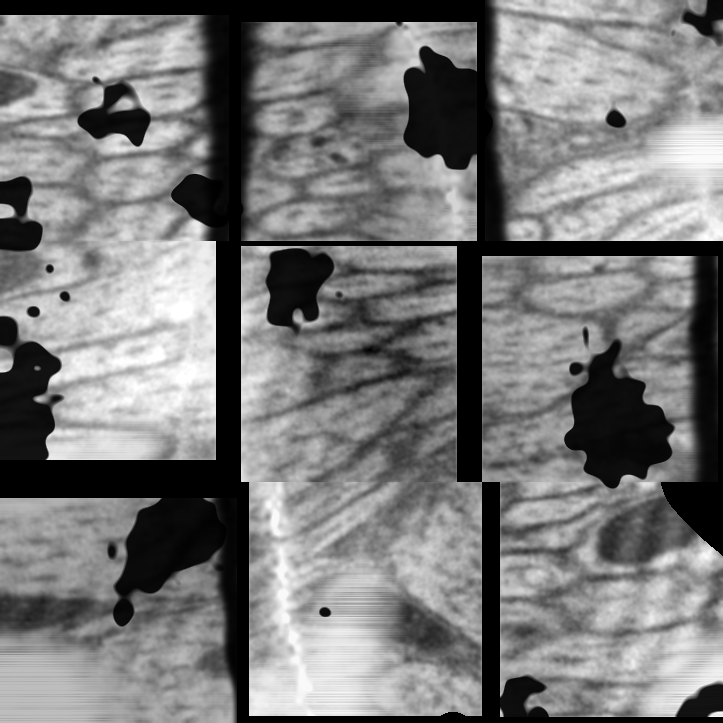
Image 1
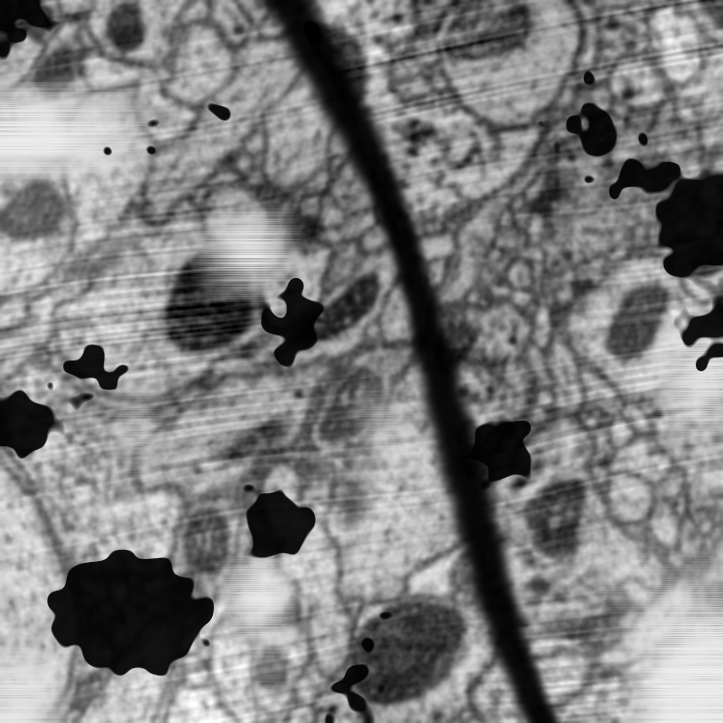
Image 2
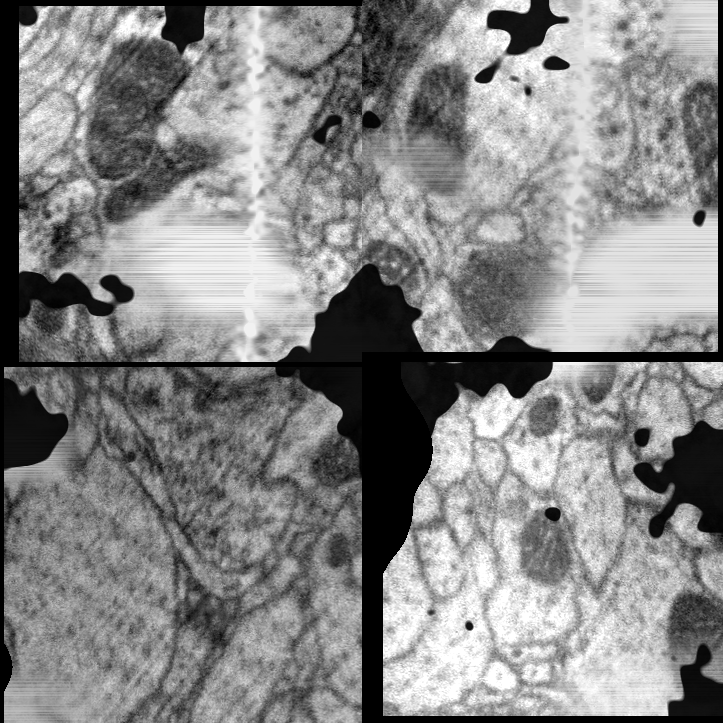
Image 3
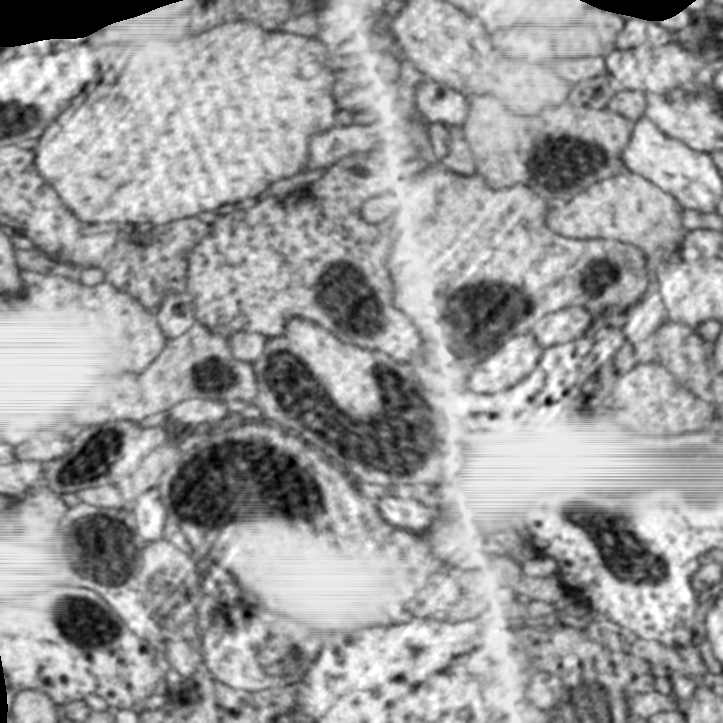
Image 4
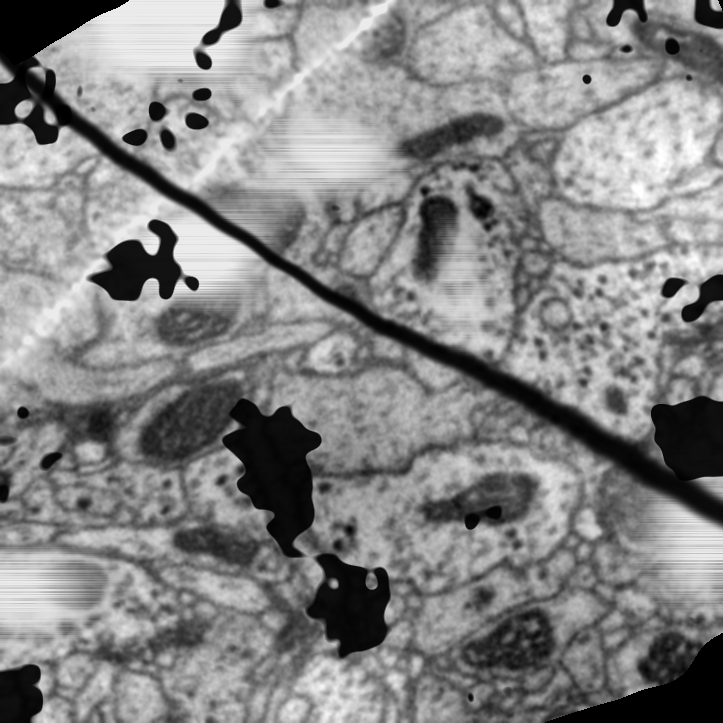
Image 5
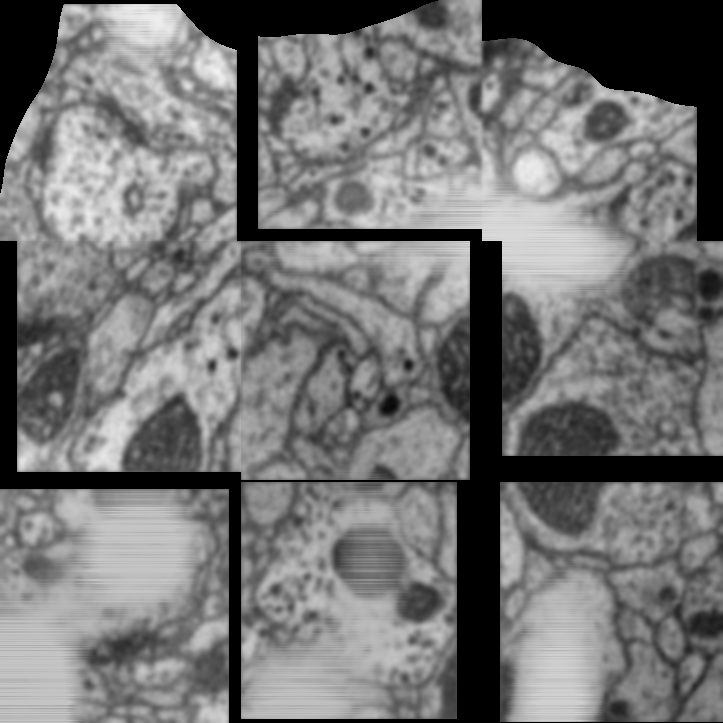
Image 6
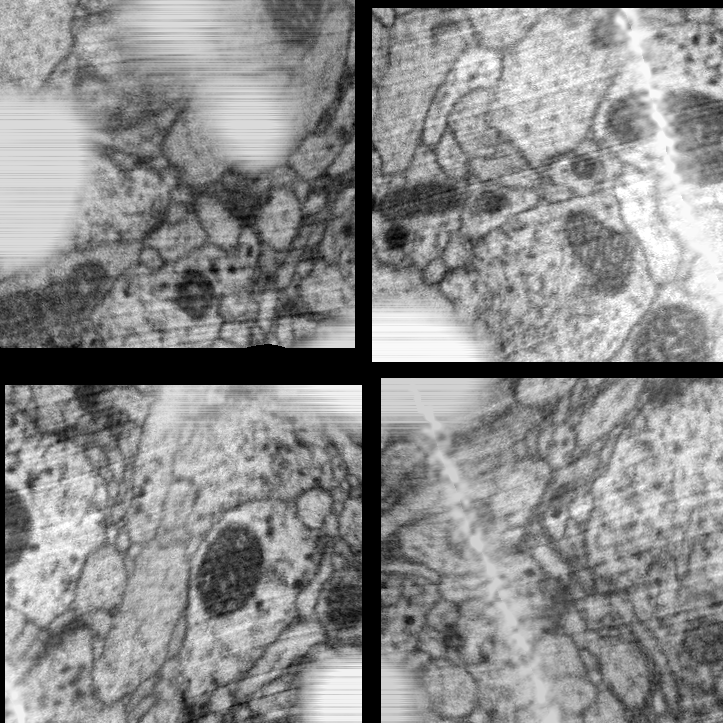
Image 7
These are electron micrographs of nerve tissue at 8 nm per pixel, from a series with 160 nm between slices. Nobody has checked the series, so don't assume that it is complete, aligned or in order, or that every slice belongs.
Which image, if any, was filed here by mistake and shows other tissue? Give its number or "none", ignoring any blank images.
1

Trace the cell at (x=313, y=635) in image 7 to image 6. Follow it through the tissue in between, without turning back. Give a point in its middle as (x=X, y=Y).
(x=294, y=217)

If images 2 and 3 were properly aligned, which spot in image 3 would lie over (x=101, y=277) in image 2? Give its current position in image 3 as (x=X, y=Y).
(x=608, y=638)

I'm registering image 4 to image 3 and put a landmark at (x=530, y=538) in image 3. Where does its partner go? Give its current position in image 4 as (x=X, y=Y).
(x=549, y=139)

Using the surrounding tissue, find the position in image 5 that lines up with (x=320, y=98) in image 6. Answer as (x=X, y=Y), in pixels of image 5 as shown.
(x=93, y=613)

